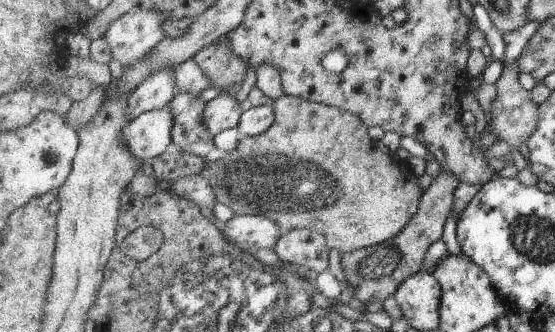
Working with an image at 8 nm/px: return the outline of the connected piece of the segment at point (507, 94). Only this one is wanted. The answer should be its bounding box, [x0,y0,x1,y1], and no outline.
[489,62,539,150]

